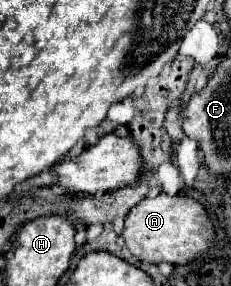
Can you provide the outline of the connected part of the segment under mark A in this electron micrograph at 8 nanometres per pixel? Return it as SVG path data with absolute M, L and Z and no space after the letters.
M159 193L157 197L153 199L143 199L139 201L125 217L125 227L123 227L123 233L121 237L125 239L125 247L139 259L139 261L145 261L145 263L161 263L161 261L167 261L171 265L185 265L189 261L193 261L197 255L203 255L211 245L213 245L213 237L215 237L215 231L211 227L211 219L205 211L205 207L195 201L195 199L189 199L189 197L183 197L183 195L175 195L175 197L169 197L167 193Z

